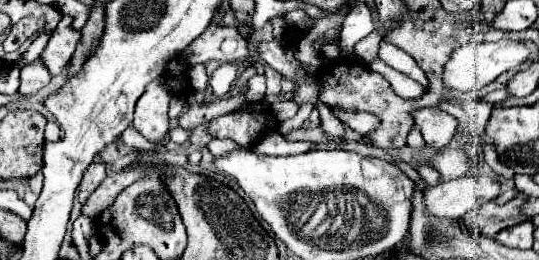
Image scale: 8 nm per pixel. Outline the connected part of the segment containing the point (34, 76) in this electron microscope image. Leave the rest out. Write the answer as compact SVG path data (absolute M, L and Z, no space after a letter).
M37 59L29 65L25 65L21 69L21 87L19 87L19 93L25 95L25 97L31 97L31 95L37 95L37 91L47 85L51 81L51 75L49 71L45 69L43 61Z

